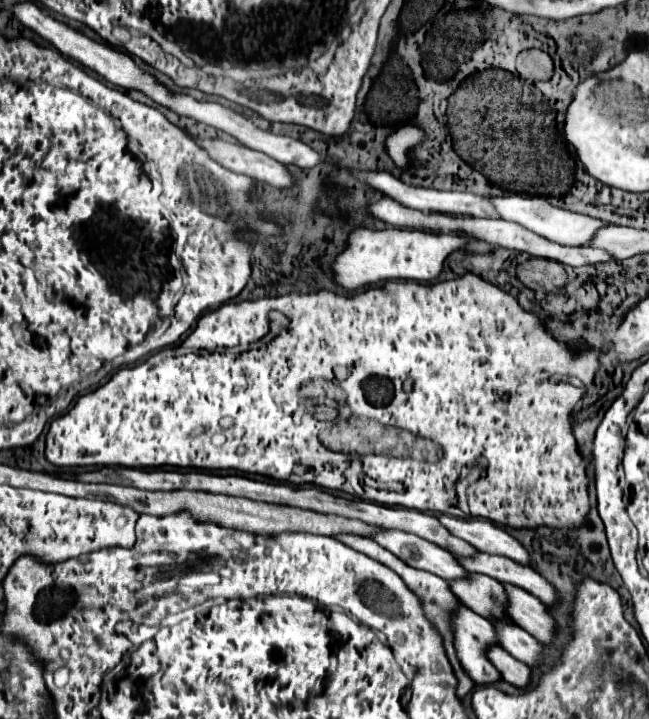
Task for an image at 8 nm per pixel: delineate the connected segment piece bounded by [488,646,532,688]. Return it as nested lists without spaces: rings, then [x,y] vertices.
[[[492,646],[488,650],[488,658],[492,660],[492,664],[500,670],[502,678],[506,682],[510,682],[512,686],[516,688],[526,688],[530,684],[530,678],[532,678],[532,670],[522,664],[520,660],[512,658],[508,652],[504,652],[504,648],[500,646]]]

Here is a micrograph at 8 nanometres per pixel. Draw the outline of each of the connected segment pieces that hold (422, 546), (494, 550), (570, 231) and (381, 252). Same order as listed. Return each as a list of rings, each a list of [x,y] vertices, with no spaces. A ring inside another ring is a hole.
[[[382,530],[374,540],[392,554],[398,554],[398,558],[408,566],[432,572],[444,580],[462,580],[470,574],[450,552],[420,536],[400,530]]]
[[[440,516],[440,522],[458,538],[466,540],[480,552],[506,556],[522,566],[530,566],[528,550],[512,538],[504,528],[492,524],[490,520],[474,518],[474,520],[462,520],[454,516]]]
[[[506,196],[506,198],[494,198],[494,206],[496,210],[500,212],[500,216],[504,220],[510,220],[510,222],[518,222],[530,230],[534,230],[536,234],[544,234],[546,238],[552,238],[554,242],[564,242],[564,244],[590,244],[592,238],[596,236],[596,232],[604,226],[610,226],[608,222],[604,220],[598,220],[598,218],[592,218],[592,216],[586,216],[586,214],[576,214],[576,212],[570,212],[570,210],[562,210],[562,208],[556,208],[552,206],[546,198],[540,198],[540,196],[534,196],[534,198],[524,198],[524,196]]]
[[[360,226],[348,234],[344,252],[334,258],[332,280],[348,292],[366,284],[376,284],[380,280],[392,280],[392,278],[428,282],[442,272],[446,258],[452,252],[464,248],[466,244],[468,238],[458,234],[434,234],[434,232],[400,230],[400,228],[368,230]]]

